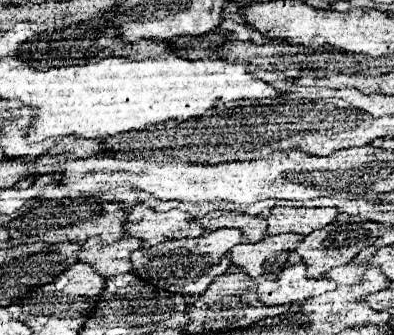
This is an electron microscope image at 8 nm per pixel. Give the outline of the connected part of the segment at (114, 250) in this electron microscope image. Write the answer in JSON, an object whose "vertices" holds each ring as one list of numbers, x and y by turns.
{"vertices":[[131,237,119,239,111,245,99,245,99,241,85,241,81,245,81,261,91,265,95,273,109,279,121,275,115,273,115,265,123,259,129,259,135,249,139,249,139,241,131,241]]}

